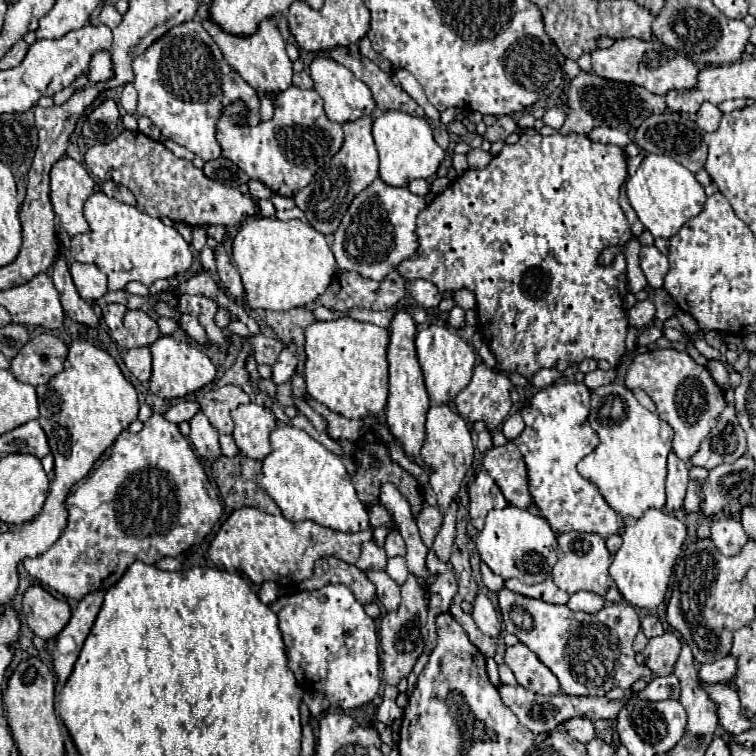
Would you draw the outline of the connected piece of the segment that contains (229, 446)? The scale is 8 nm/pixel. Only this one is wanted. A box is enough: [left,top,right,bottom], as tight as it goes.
[219,436,239,458]

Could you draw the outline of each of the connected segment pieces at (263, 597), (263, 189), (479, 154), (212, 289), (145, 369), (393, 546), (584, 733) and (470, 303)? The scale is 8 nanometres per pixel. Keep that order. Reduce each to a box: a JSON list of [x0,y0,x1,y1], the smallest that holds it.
[[258,581,279,605],[249,180,273,200],[467,148,493,170],[175,272,217,300],[125,348,151,382],[383,530,405,558],[563,718,595,742],[453,290,475,310]]

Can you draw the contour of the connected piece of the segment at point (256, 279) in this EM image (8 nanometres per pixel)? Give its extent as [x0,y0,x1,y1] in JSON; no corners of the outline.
[233,218,337,310]

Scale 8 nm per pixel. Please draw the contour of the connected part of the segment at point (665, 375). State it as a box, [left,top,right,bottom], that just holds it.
[625,348,725,464]

